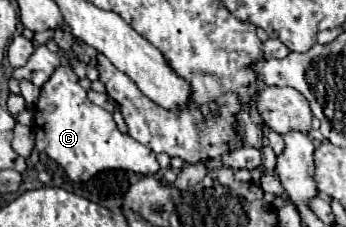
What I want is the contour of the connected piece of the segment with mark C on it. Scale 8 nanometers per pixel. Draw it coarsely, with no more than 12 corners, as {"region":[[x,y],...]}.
{"region":[[68,64],[42,86],[36,150],[74,182],[158,172]]}

